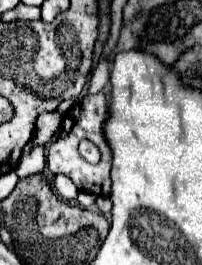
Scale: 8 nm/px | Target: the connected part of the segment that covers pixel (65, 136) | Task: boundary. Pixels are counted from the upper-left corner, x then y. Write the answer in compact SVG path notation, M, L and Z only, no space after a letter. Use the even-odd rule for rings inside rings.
M104 92L96 94L96 96L84 96L78 104L74 104L64 118L64 124L60 128L60 136L52 142L50 150L48 150L48 168L52 174L64 174L68 176L78 190L84 192L92 192L94 196L102 196L102 194L110 194L110 166L112 166L112 150L106 142L104 136L104 122L108 120L108 100L104 96ZM80 140L96 140L96 146L102 152L102 160L98 164L88 164L80 154L78 154L78 144Z

